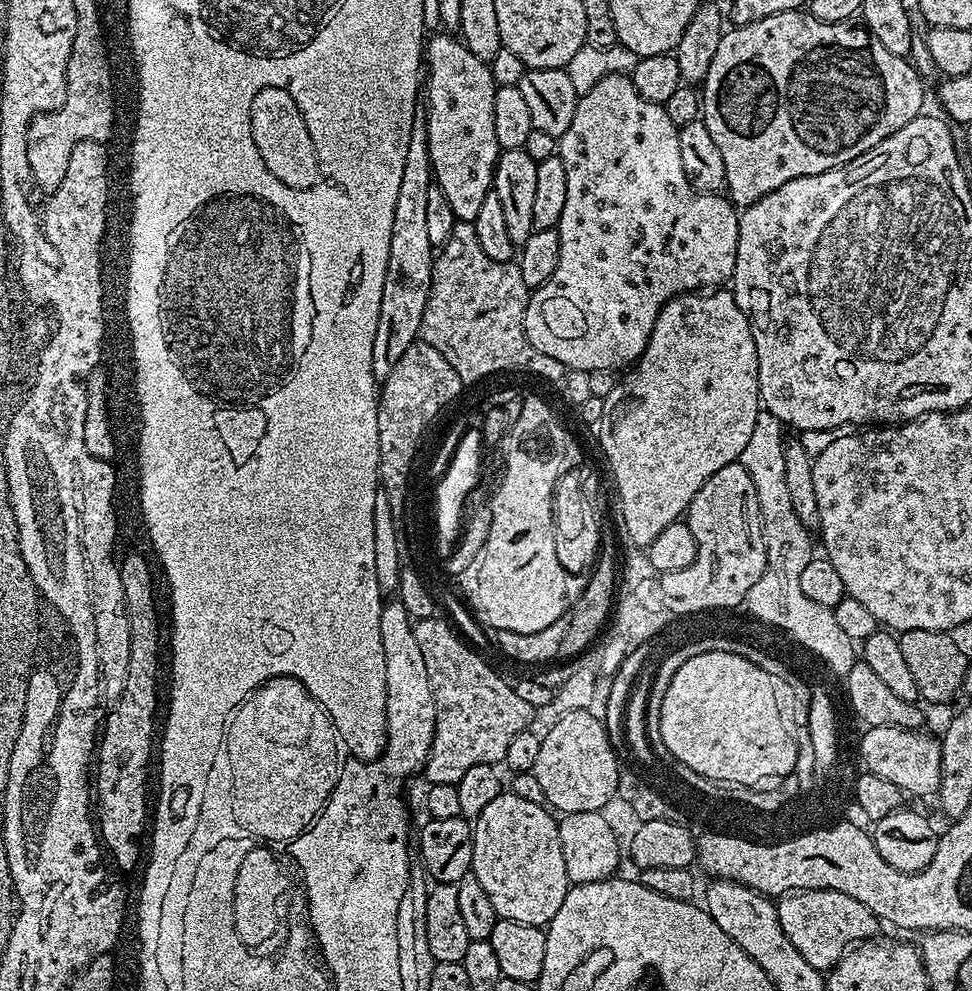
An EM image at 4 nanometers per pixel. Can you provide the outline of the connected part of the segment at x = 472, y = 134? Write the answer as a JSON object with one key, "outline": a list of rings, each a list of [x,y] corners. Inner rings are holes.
{"outline":[[[452,34],[440,35],[444,36],[436,36],[433,40],[431,37],[426,44],[426,134],[432,178],[435,187],[442,190],[448,208],[456,215],[457,221],[475,222],[486,194],[493,191],[496,160],[502,151],[494,135],[494,94],[498,85],[492,76],[491,67],[485,61],[474,58],[463,40]]]}

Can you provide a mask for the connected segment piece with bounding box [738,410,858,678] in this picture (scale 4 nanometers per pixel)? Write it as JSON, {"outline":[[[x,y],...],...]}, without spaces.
{"outline":[[[761,410],[758,414],[758,422],[754,422],[754,430],[746,442],[746,450],[742,450],[738,463],[744,467],[746,474],[750,474],[750,482],[754,482],[754,490],[758,494],[758,510],[760,511],[760,524],[764,528],[764,553],[768,561],[766,570],[758,582],[750,590],[746,601],[746,608],[749,608],[758,619],[764,624],[769,624],[772,628],[781,628],[788,636],[793,636],[802,647],[808,652],[813,652],[826,667],[832,672],[837,672],[840,678],[847,676],[852,665],[857,663],[858,652],[854,649],[854,641],[846,638],[845,632],[838,627],[831,608],[818,606],[810,598],[806,598],[802,590],[801,579],[802,570],[806,570],[806,562],[814,559],[812,552],[812,540],[810,530],[798,522],[798,514],[794,514],[794,505],[790,503],[790,493],[786,487],[786,443],[785,425],[780,423],[774,414]]]}

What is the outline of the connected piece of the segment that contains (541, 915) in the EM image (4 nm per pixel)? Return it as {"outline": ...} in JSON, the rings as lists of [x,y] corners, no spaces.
{"outline":[[[510,790],[501,791],[500,796],[494,798],[494,802],[490,802],[490,806],[486,806],[486,810],[482,810],[482,814],[475,817],[474,823],[472,824],[472,866],[470,872],[471,875],[478,878],[478,882],[482,882],[482,890],[486,890],[486,895],[490,897],[490,902],[494,906],[494,910],[499,919],[513,920],[514,922],[529,924],[535,928],[544,928],[554,918],[554,914],[558,914],[558,909],[561,908],[562,902],[566,898],[570,887],[566,874],[565,859],[562,858],[562,845],[559,841],[557,817],[544,804],[526,802],[526,798],[518,798]]]}

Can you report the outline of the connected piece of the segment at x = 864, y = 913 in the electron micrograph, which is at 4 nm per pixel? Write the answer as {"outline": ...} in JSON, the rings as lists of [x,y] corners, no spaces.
{"outline":[[[814,890],[813,892],[793,892],[779,897],[776,904],[778,922],[782,922],[782,930],[790,942],[794,942],[794,950],[810,962],[822,974],[836,967],[836,964],[853,946],[868,942],[879,928],[881,921],[875,914],[866,910],[858,898],[850,898],[850,894],[838,894],[834,890]]]}

